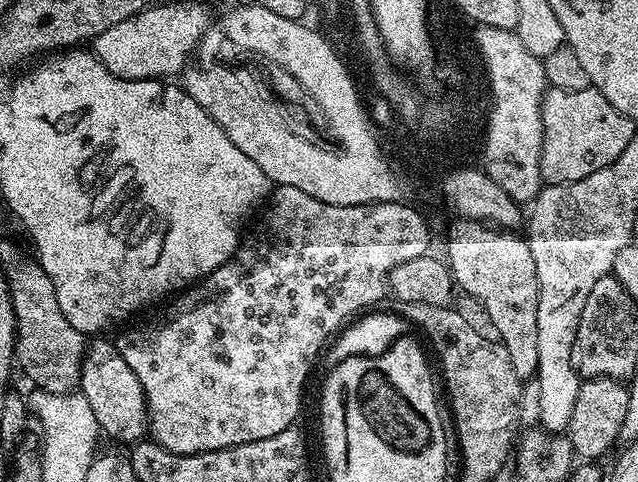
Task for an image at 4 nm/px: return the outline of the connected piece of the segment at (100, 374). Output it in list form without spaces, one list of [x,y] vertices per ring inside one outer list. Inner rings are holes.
[[[94,339],[87,344],[86,353],[82,357],[78,389],[84,395],[84,399],[88,399],[88,404],[92,406],[92,415],[96,415],[96,423],[105,434],[107,432],[116,440],[128,443],[127,445],[135,444],[145,436],[148,429],[144,389],[140,387],[140,381],[133,374],[132,367],[124,363],[124,355],[120,355],[117,344],[113,340],[98,340],[102,339]]]

